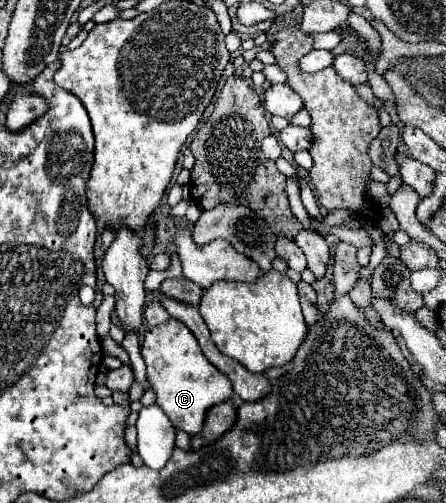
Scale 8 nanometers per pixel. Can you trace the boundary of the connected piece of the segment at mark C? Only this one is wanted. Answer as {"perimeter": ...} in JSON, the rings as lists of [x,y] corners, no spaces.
{"perimeter":[[[174,318],[146,330],[140,354],[146,364],[148,384],[156,392],[156,404],[166,412],[176,430],[184,430],[190,436],[198,434],[206,412],[232,396],[230,380],[206,360],[194,334]]]}

